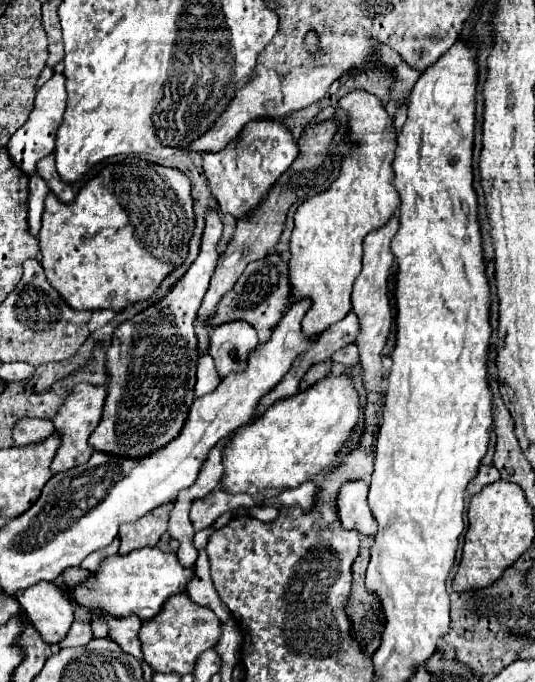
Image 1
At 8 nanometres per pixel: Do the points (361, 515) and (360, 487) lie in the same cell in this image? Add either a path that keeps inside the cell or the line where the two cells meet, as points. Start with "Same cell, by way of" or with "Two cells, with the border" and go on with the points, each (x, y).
Same cell, by way of (359, 501)

